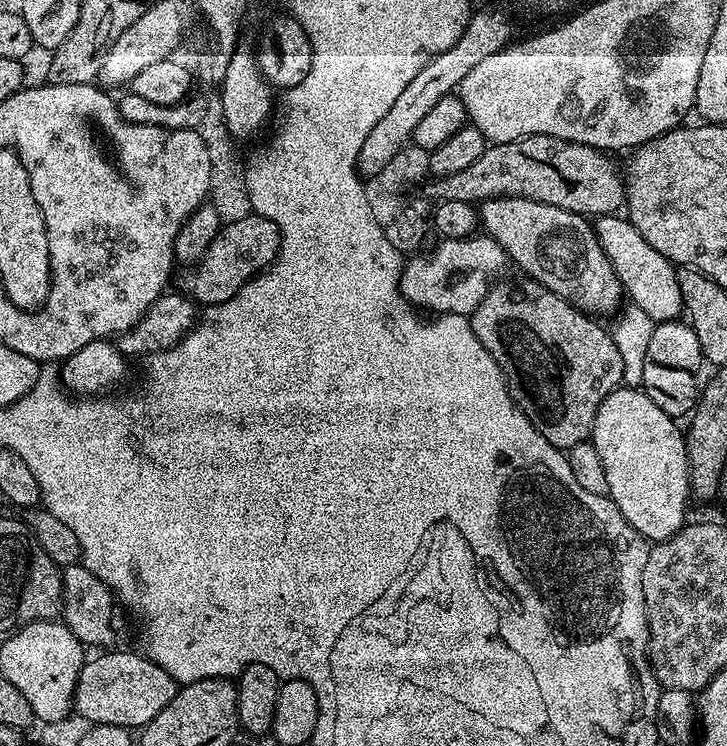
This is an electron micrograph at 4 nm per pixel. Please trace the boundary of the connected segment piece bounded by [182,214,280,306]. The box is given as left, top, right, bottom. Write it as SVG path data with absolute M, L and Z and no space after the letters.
M247 214L241 220L232 220L223 225L214 242L206 250L206 254L191 265L190 270L184 276L183 291L191 296L193 301L200 306L221 304L238 290L246 282L250 282L260 272L265 272L274 262L274 258L280 249L280 231L270 218L262 218L255 214Z

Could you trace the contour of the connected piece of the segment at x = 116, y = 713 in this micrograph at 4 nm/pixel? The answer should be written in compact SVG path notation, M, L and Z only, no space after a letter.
M104 650L96 657L85 659L72 699L75 715L89 720L89 725L113 724L129 730L143 729L176 697L178 685L162 666L136 652Z

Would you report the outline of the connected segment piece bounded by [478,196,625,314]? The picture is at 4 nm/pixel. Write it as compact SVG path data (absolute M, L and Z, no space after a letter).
M495 196L492 200L485 200L479 205L478 220L483 231L494 242L502 246L509 261L521 268L525 277L546 286L554 294L576 305L577 308L589 313L615 313L621 307L622 297L625 295L623 286L614 274L614 266L610 266L610 258L602 250L596 237L596 229L585 217L574 214L570 210L562 210L558 206L546 206L542 202L527 200L521 196Z

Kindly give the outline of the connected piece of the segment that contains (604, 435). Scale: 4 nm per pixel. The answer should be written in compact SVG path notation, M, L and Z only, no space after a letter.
M621 386L598 406L590 442L594 450L598 450L598 458L602 458L602 466L606 469L606 486L608 496L618 506L622 518L638 530L649 542L659 542L670 538L679 528L684 527L690 501L690 478L688 477L688 442L673 417L651 400L647 392L639 387Z

